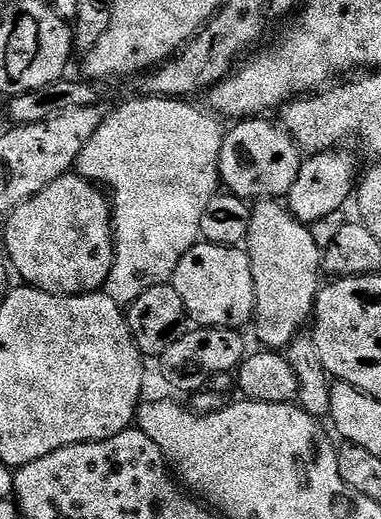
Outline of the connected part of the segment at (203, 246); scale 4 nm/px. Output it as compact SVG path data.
M200 241L177 264L173 279L177 296L185 304L188 319L196 327L243 328L255 317L253 268L246 249Z

